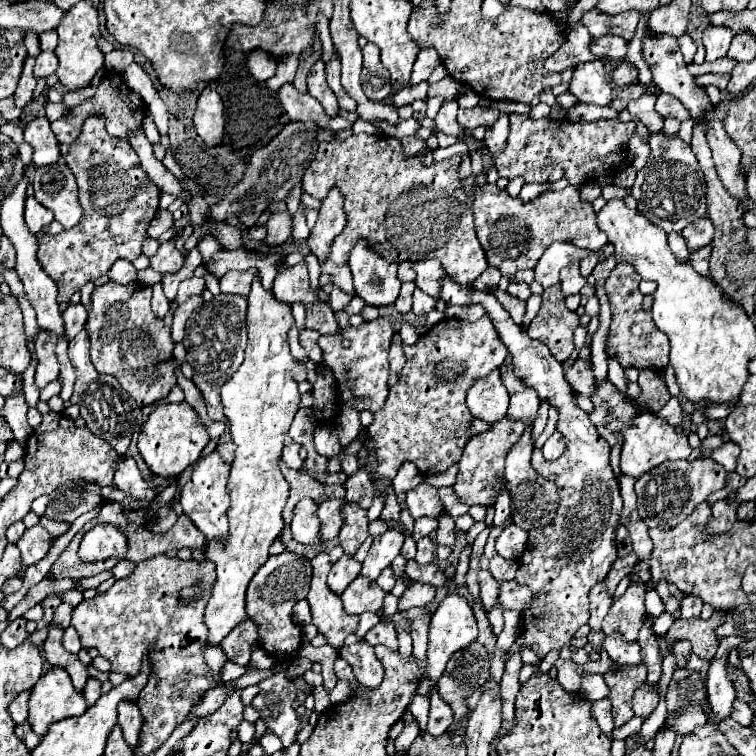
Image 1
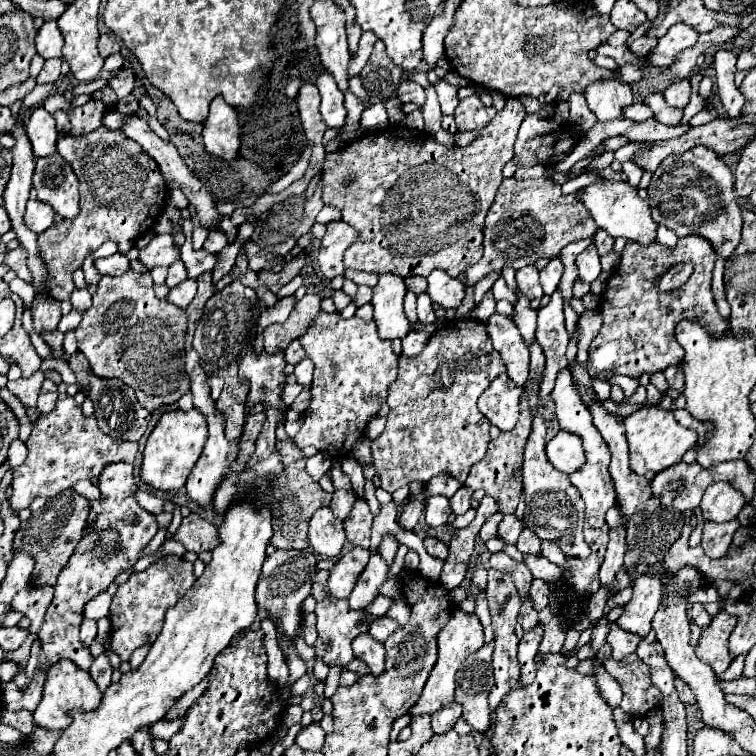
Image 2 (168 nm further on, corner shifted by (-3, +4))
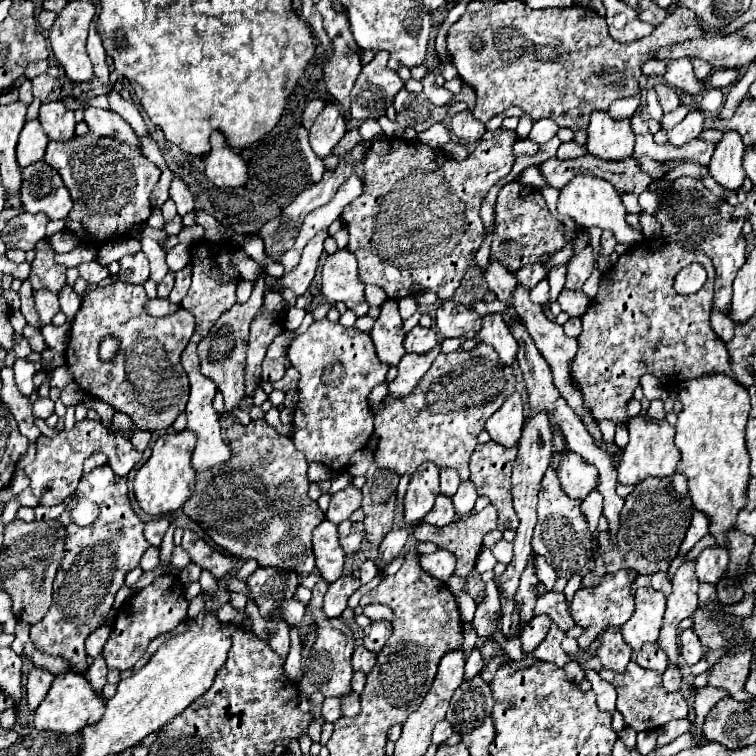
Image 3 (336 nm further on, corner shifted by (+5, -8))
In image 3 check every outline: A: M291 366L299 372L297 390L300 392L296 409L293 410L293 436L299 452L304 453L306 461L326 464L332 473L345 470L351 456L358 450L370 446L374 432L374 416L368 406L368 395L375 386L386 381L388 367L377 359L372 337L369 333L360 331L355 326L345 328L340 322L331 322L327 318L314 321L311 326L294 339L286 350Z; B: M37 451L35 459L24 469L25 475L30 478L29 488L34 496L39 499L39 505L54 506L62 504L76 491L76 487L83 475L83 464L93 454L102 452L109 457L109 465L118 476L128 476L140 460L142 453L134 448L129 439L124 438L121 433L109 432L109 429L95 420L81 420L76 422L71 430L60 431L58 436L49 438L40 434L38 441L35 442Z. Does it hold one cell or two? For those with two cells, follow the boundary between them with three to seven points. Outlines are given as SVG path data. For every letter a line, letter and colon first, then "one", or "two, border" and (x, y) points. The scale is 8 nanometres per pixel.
A: one
B: one

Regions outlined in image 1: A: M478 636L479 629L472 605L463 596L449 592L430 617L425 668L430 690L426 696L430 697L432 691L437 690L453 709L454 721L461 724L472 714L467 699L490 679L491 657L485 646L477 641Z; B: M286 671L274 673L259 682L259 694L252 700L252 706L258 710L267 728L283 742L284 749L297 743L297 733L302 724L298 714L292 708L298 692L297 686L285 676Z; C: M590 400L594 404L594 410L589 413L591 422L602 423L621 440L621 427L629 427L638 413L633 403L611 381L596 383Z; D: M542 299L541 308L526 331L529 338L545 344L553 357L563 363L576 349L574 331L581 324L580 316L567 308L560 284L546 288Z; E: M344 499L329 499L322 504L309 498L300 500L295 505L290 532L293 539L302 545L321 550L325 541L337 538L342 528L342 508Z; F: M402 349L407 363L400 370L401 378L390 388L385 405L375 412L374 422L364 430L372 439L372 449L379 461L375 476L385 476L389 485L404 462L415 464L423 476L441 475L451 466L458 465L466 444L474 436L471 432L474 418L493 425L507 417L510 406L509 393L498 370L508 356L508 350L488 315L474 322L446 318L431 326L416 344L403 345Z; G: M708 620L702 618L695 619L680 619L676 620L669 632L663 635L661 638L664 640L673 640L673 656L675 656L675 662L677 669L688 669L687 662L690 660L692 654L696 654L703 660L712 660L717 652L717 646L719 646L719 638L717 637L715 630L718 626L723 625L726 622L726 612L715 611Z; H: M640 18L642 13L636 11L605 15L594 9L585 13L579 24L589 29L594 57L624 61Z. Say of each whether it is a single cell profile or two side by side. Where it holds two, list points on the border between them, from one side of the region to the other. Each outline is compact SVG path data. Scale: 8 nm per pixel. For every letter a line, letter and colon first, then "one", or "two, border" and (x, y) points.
A: two, border (476, 641), (458, 649), (448, 659), (445, 669), (437, 681), (437, 689)
B: one
C: one
D: one
E: two, border (318, 505), (317, 518), (319, 529), (321, 536), (325, 540)
F: two, border (497, 369), (478, 379), (466, 393), (466, 407), (474, 417)
G: two, border (673, 641), (676, 638), (684, 638), (691, 646), (692, 653)
H: two, border (591, 38), (611, 33), (624, 37), (629, 41)

